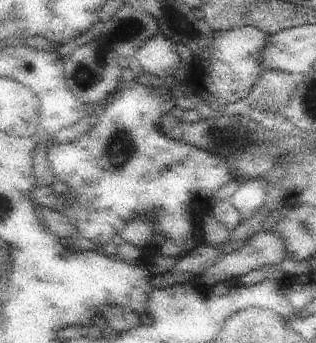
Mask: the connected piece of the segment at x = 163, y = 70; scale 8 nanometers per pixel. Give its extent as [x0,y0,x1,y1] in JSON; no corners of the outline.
[135,31,181,79]

